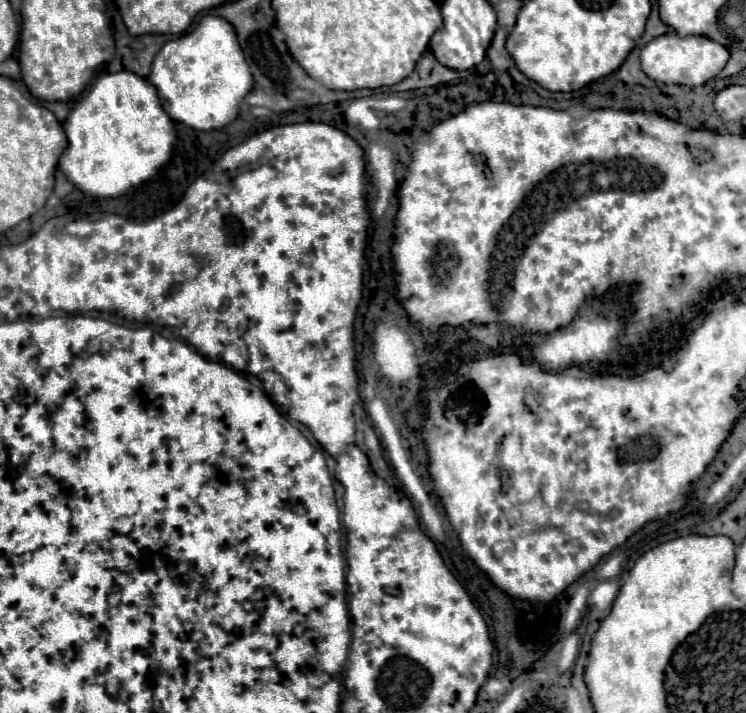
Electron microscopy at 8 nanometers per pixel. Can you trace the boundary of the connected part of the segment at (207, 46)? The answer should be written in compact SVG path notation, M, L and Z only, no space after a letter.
M204 16L192 32L168 42L156 56L148 80L156 86L166 114L196 130L230 124L238 116L240 100L254 86L234 28L218 16Z

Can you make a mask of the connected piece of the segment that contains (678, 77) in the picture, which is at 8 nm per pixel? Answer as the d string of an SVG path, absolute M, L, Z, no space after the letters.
M668 32L654 38L640 52L642 70L648 78L662 84L684 84L684 86L700 86L710 78L718 76L718 72L726 66L728 58L730 54L722 44L708 40L704 36L680 38L676 32Z

